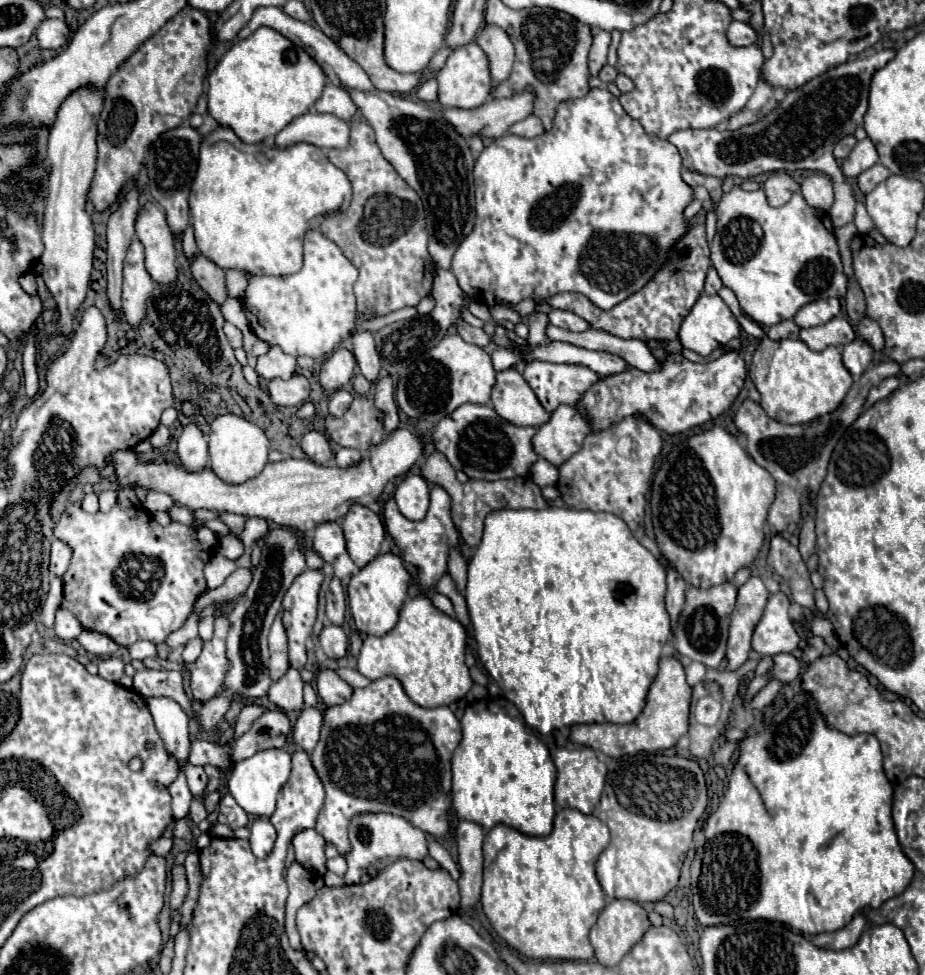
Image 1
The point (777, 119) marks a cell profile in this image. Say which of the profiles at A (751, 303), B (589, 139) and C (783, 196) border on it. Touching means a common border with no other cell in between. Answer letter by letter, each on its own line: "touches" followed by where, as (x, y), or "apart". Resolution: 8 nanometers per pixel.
A: touches (831, 220)
B: touches (677, 151)
C: touches (783, 171)

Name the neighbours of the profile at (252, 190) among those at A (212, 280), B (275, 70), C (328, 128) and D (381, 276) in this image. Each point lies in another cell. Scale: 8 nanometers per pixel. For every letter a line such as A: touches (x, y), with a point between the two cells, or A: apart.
A: touches (211, 260)
B: touches (241, 139)
C: touches (296, 143)
D: touches (337, 167)

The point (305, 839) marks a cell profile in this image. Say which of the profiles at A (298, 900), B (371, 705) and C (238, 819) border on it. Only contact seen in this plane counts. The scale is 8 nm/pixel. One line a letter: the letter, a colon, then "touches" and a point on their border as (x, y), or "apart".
A: touches (307, 868)
B: touches (320, 835)
C: apart

